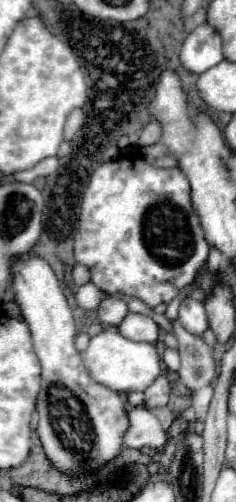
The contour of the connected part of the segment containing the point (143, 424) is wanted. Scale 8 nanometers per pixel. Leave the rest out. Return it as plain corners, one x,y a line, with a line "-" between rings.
135,407
133,411
129,411
129,421
131,421
131,429
125,435
125,445
127,447
151,447
157,453
163,453
167,447
167,433
163,429
163,425
159,423
159,419
145,407

